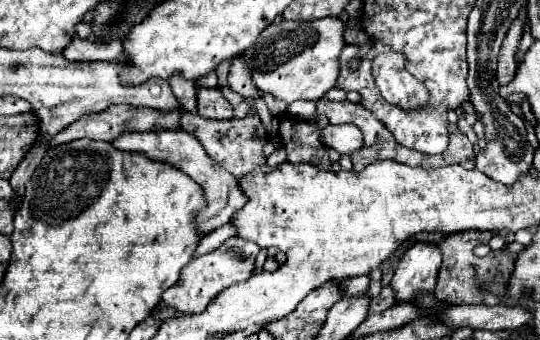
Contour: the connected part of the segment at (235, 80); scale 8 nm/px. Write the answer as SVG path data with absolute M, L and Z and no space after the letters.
M236 57L228 75L228 85L236 89L240 95L258 95L254 87L250 87L250 71L246 71L246 63L242 63L242 57Z

